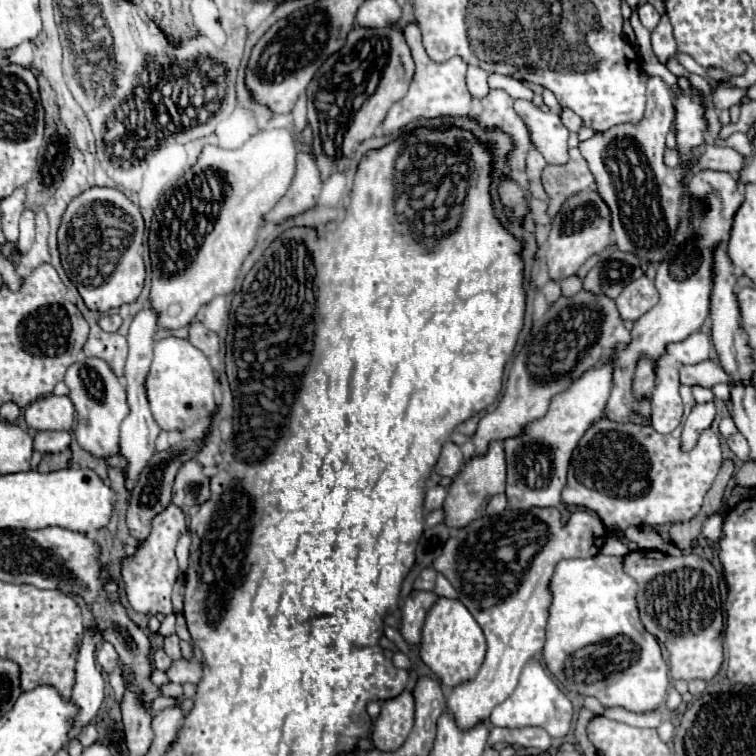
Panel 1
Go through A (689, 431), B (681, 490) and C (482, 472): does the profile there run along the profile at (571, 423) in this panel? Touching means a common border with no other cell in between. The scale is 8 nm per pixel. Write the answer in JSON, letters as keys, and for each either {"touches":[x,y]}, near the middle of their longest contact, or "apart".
{"A":"apart","B":{"touches":[570,459]},"C":{"touches":[506,466]}}

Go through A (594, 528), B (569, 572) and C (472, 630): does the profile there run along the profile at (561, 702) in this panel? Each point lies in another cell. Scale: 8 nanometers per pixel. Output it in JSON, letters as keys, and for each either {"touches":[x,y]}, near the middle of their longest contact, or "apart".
{"A":{"touches":[515,686]},"B":{"touches":[554,677]},"C":"apart"}

